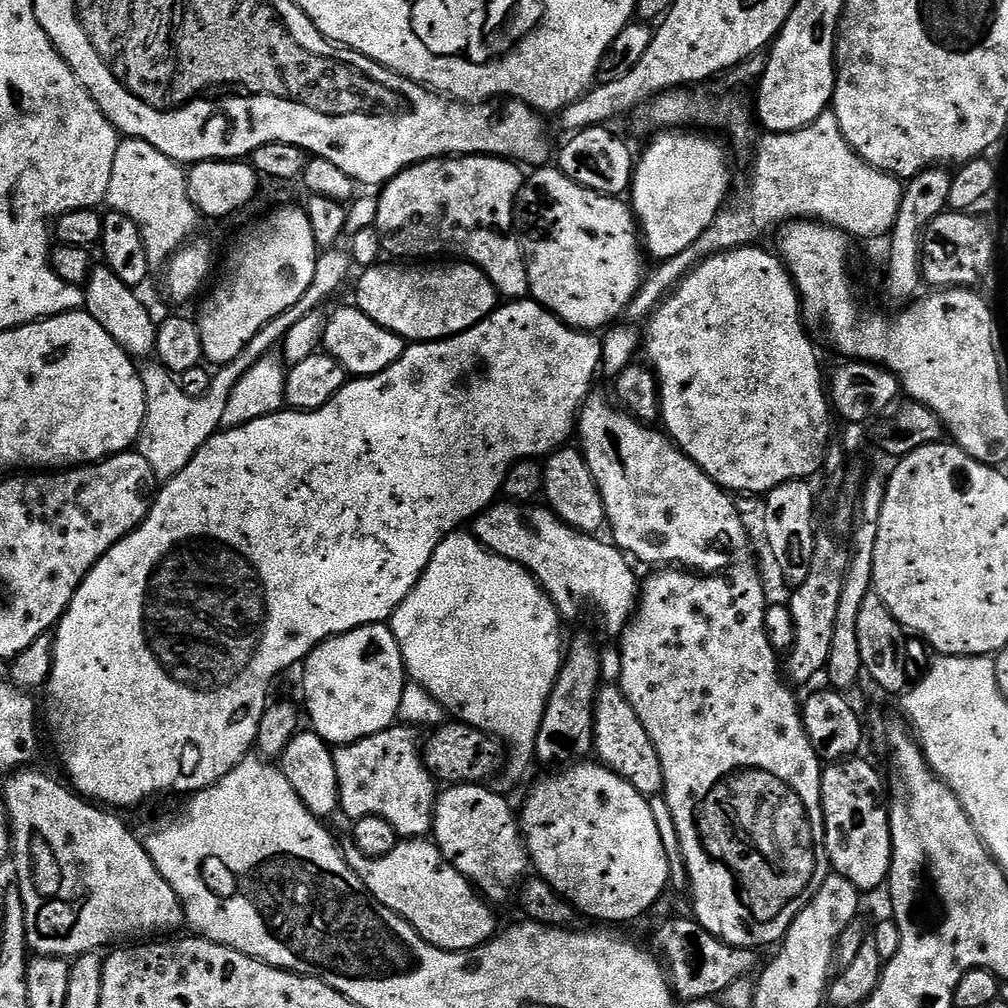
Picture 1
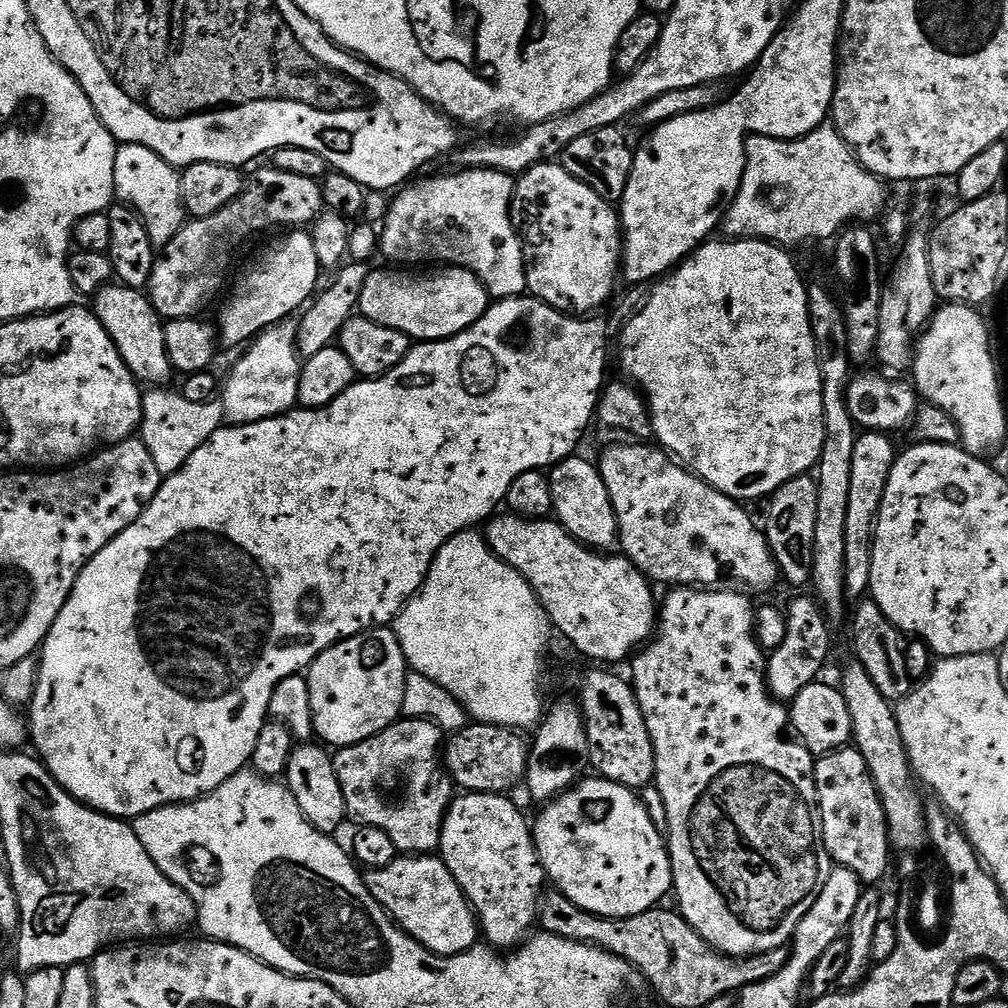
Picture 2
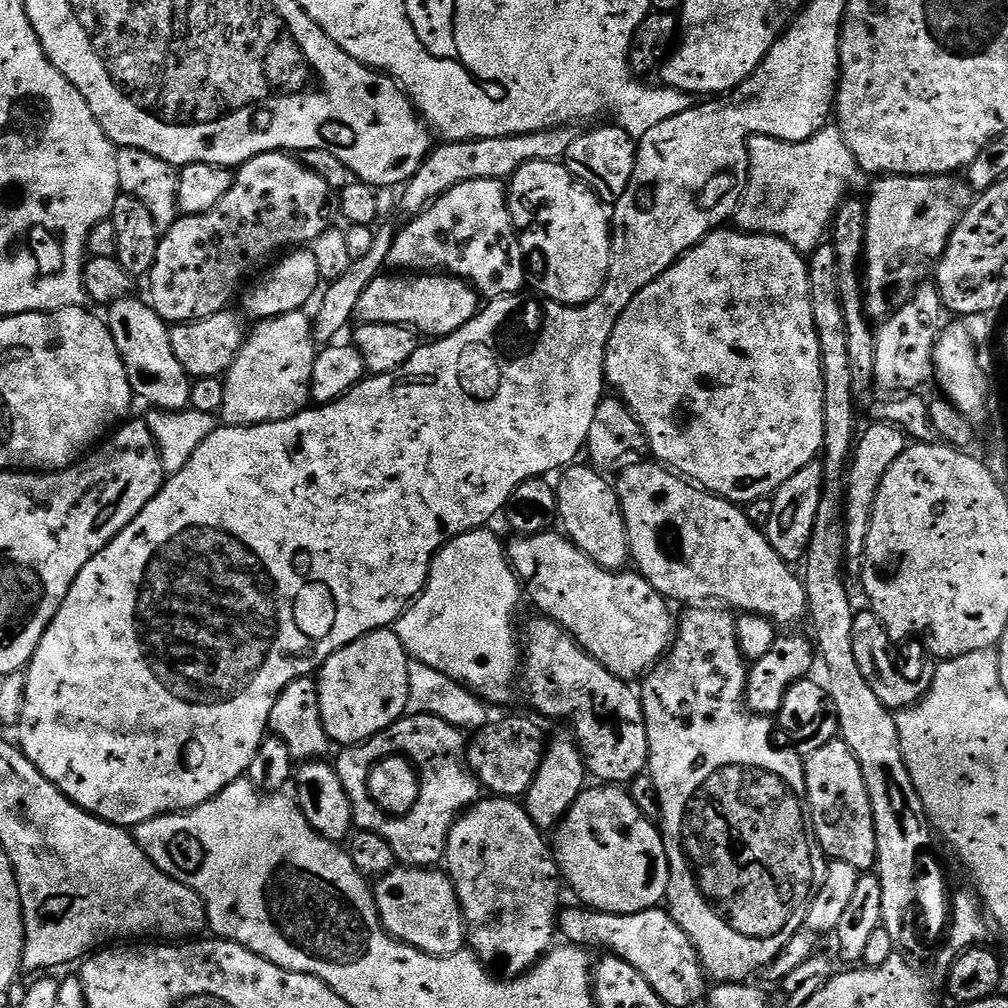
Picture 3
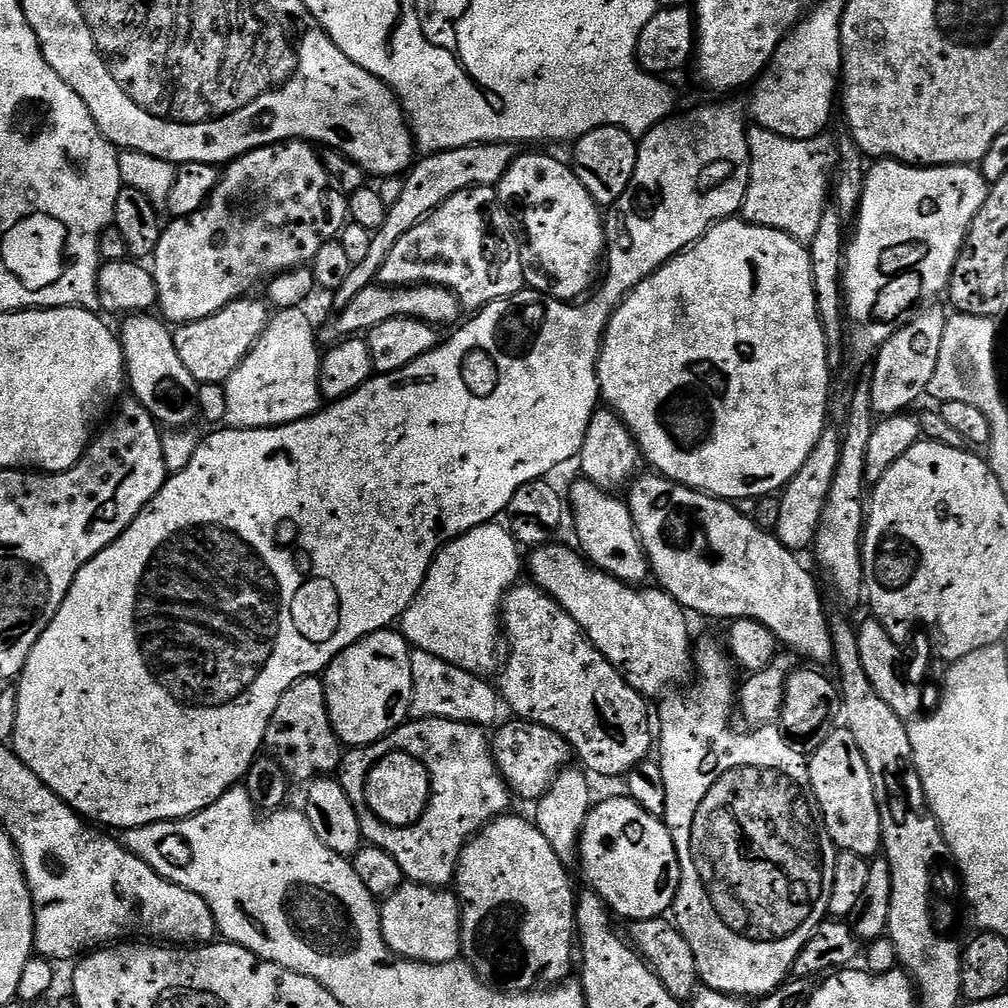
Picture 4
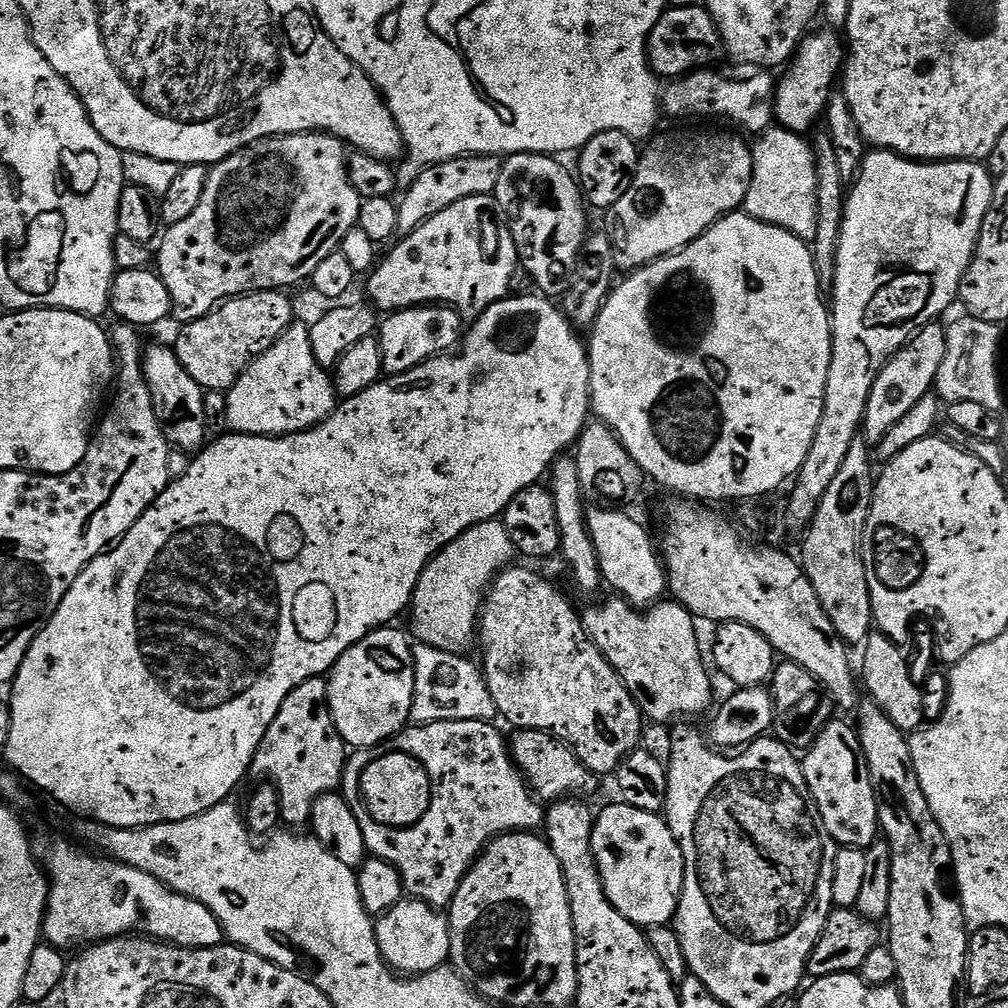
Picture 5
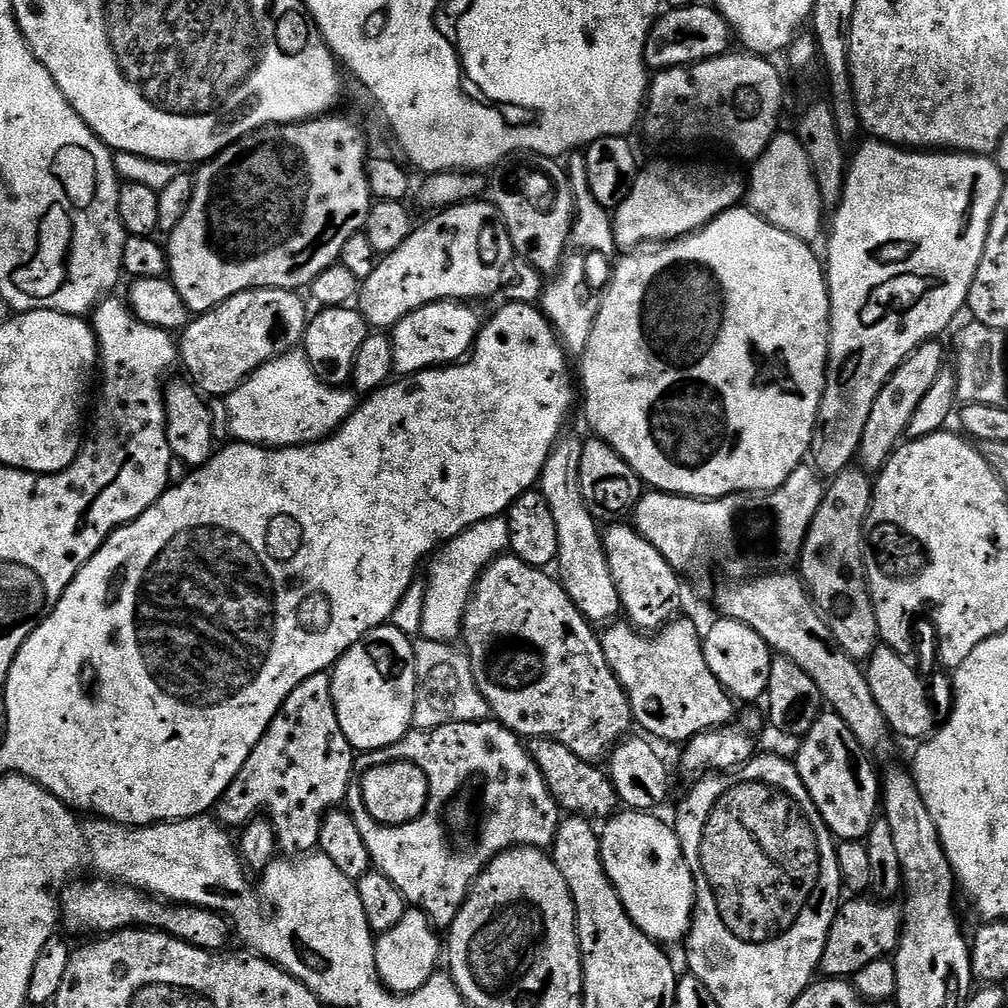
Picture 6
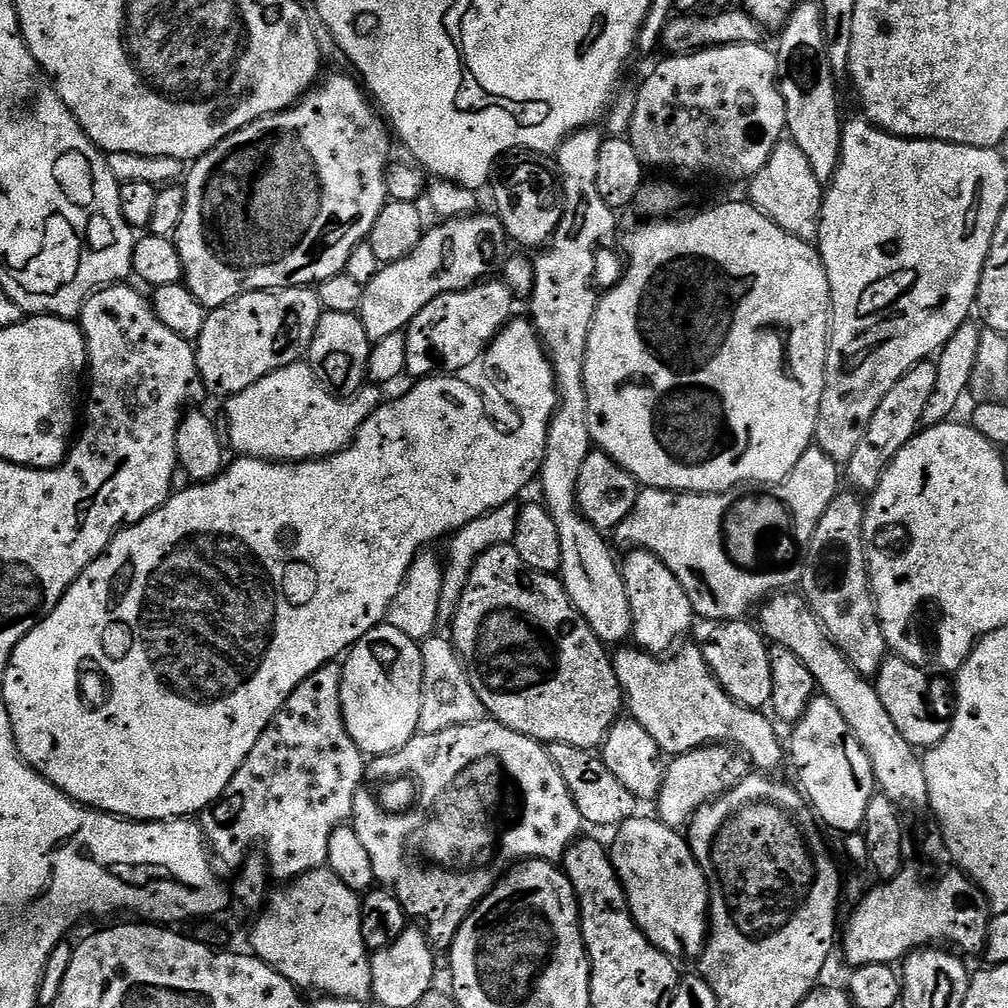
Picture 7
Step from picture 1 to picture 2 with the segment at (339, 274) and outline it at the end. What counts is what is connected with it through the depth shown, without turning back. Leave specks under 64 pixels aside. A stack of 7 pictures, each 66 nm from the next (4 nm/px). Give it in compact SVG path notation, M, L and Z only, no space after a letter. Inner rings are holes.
M156 386L143 393L144 405L138 429L139 439L144 441L146 450L150 450L150 458L154 458L154 466L158 466L161 477L174 475L225 423L224 406L219 399L210 402L190 402L179 391L171 392L171 387Z

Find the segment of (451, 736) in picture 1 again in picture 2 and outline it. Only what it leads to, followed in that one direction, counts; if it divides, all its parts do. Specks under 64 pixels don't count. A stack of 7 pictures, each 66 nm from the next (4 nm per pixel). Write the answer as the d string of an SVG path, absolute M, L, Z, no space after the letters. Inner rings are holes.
M469 723L467 728L455 733L447 741L442 752L444 766L448 775L452 777L452 783L457 789L464 792L498 792L501 794L511 793L511 788L516 788L525 783L528 775L528 756L530 753L530 740L523 731L498 726L497 724Z

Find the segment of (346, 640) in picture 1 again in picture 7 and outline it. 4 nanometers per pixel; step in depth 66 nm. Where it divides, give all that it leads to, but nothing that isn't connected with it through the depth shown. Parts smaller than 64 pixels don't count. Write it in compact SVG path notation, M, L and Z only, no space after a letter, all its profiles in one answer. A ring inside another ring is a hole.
M386 622L367 632L343 661L340 701L346 730L365 757L402 750L418 735L418 714L422 714L420 644Z

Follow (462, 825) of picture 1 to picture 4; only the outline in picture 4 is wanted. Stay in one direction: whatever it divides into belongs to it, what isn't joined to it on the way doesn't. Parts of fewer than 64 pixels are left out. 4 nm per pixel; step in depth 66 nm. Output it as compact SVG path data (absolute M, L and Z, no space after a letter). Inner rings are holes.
M505 814L492 820L464 845L456 863L454 891L460 901L460 954L465 964L489 986L513 994L531 992L537 986L555 986L574 964L577 893L572 893L569 869L554 854L554 846L542 838L531 819Z

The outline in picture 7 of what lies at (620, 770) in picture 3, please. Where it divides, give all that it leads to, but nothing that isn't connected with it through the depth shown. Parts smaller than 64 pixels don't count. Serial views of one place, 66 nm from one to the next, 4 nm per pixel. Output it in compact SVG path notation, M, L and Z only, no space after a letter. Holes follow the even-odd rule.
M511 544L494 546L490 550L486 550L486 554L482 554L476 559L476 565L472 568L470 578L460 595L456 613L450 617L450 624L452 624L452 633L450 633L452 646L460 655L464 669L468 671L470 686L474 686L474 694L478 694L478 698L482 698L485 713L502 726L523 736L529 736L532 740L539 740L545 746L565 744L566 746L578 746L582 750L592 752L603 745L608 731L612 729L617 720L621 719L626 701L616 677L616 666L609 649L597 638L594 630L590 630L586 618L582 618L582 614L578 614L578 610L564 593L564 581L547 572L535 572L533 568L527 568L522 562L522 558L518 558L518 550Z

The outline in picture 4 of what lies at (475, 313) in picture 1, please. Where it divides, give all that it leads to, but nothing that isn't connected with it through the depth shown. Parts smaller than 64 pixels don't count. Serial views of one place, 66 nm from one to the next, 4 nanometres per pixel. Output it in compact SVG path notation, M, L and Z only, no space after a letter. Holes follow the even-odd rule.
M377 282L366 286L366 290L354 294L350 303L335 314L337 315L336 324L340 327L341 332L339 335L344 338L352 338L357 334L367 334L374 326L382 326L382 322L390 322L390 318L402 318L403 316L424 320L433 326L452 323L455 325L461 319L462 309L460 299L449 288L440 288L437 284L389 288L388 285Z

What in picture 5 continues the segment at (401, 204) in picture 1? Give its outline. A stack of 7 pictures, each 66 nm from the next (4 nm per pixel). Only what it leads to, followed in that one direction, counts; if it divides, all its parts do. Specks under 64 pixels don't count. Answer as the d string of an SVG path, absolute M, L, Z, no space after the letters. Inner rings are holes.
M495 195L462 198L462 202L454 202L454 206L442 210L442 214L434 214L434 218L422 222L422 226L399 242L401 244L391 245L392 253L385 260L383 257L367 277L367 299L381 313L391 314L417 306L451 306L465 321L471 322L494 306L494 302L505 299L513 291L512 279L518 273L518 257L514 238L503 212L496 204Z

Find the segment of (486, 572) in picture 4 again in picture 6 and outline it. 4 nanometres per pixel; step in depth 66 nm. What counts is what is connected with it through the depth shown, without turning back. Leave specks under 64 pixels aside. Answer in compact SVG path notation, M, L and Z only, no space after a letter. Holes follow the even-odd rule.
M495 516L489 520L478 522L470 526L462 534L458 534L453 540L448 541L431 557L428 568L428 580L424 584L426 590L426 606L422 609L422 636L425 640L450 644L461 639L464 631L464 615L468 609L468 604L472 600L472 592L476 588L476 583L480 581L480 575L485 568L496 559L503 556L510 548L510 530L508 522L504 516Z

